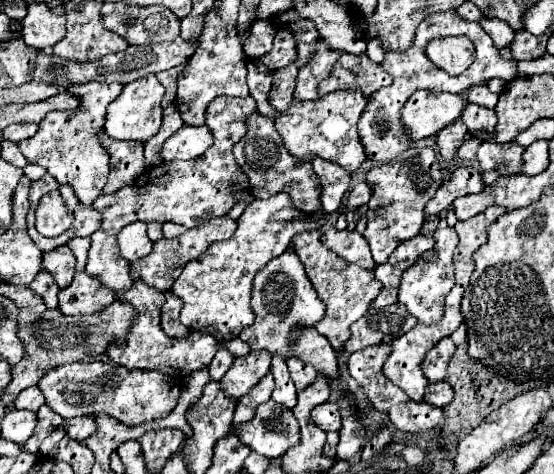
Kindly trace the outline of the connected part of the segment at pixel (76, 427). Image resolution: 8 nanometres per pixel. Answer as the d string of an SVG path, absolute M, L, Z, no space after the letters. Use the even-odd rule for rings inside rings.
M77 416L77 418L65 420L63 428L69 434L69 438L85 440L87 436L91 436L95 432L95 422L93 422L91 416Z

